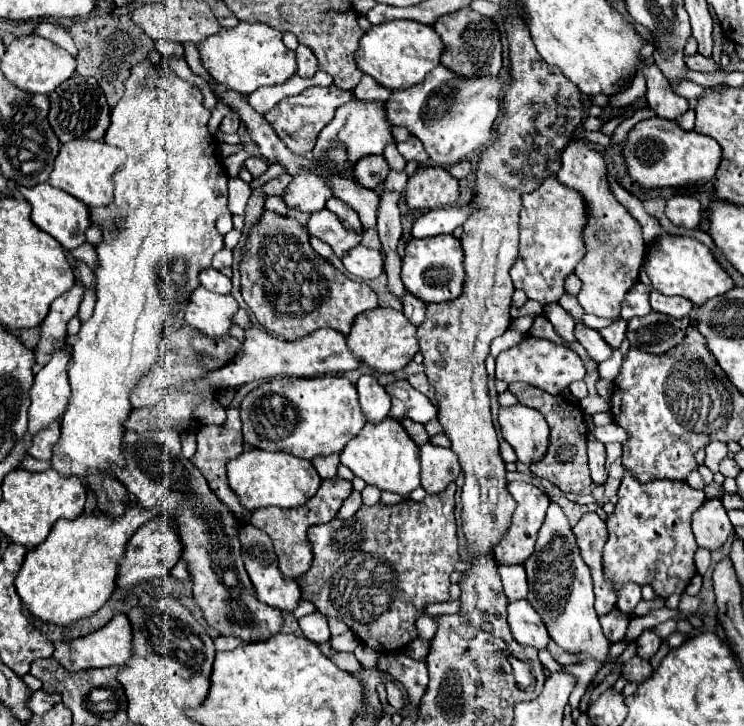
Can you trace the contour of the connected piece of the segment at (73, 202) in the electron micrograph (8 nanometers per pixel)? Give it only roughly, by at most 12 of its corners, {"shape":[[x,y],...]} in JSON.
{"shape":[[18,186],[32,222],[66,250],[86,242],[86,204],[50,186]]}

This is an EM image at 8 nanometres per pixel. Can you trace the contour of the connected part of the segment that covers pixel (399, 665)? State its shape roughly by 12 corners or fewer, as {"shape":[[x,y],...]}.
{"shape":[[382,654],[376,668],[408,690],[414,706],[428,686],[426,662]]}

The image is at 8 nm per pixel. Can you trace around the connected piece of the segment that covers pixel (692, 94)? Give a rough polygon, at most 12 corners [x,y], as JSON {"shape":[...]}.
{"shape":[[687,79],[672,84],[688,100],[700,98],[704,87]]}

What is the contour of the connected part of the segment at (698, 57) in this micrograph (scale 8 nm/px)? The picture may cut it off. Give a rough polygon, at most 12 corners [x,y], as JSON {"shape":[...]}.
{"shape":[[702,54],[686,56],[686,66],[696,72],[714,72],[718,66]]}

